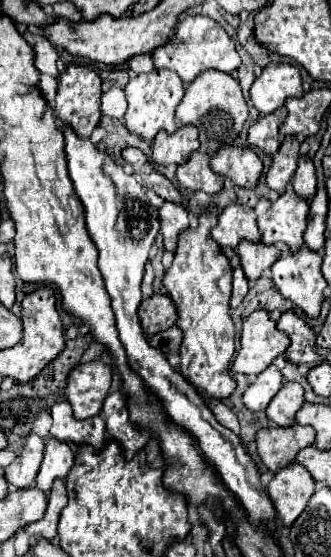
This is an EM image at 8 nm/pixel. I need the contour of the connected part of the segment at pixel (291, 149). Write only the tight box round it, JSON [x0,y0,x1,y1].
[266,136,300,192]

